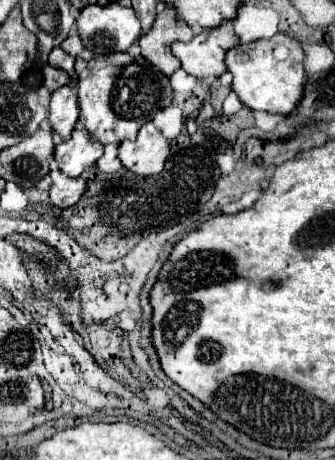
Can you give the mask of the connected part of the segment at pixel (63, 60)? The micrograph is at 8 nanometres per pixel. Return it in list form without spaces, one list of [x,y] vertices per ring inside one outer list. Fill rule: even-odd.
[[[54,49],[54,51],[50,51],[48,63],[50,63],[52,67],[56,67],[56,69],[66,71],[66,73],[70,75],[70,79],[72,79],[70,87],[74,87],[74,59],[70,59],[70,55],[64,55],[62,49]]]

